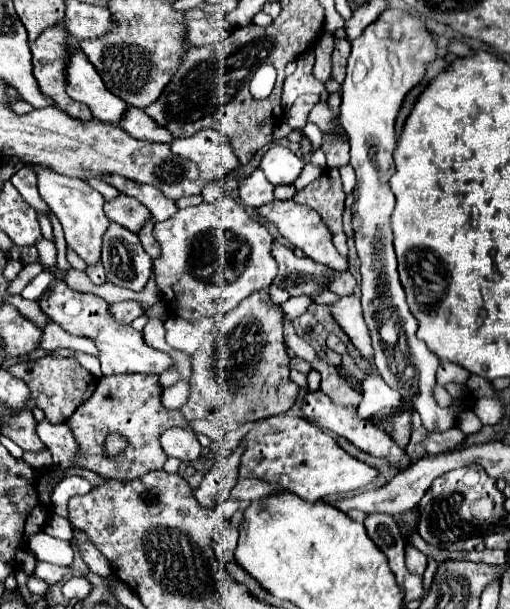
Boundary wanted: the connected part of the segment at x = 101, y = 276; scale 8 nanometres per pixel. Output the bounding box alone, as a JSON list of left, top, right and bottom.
[87,261,105,285]

